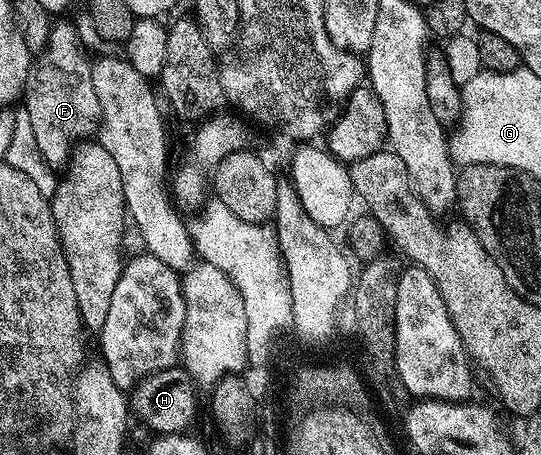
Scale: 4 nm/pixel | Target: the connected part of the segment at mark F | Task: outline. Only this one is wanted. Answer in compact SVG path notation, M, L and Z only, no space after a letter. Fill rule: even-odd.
M53 24L48 46L43 53L35 58L32 72L28 74L28 82L24 85L22 108L29 112L35 142L38 143L38 150L44 156L45 163L48 166L67 166L77 146L87 142L89 139L95 138L101 127L98 97L95 95L94 86L91 82L93 62L87 56L89 54L80 44L75 24Z

